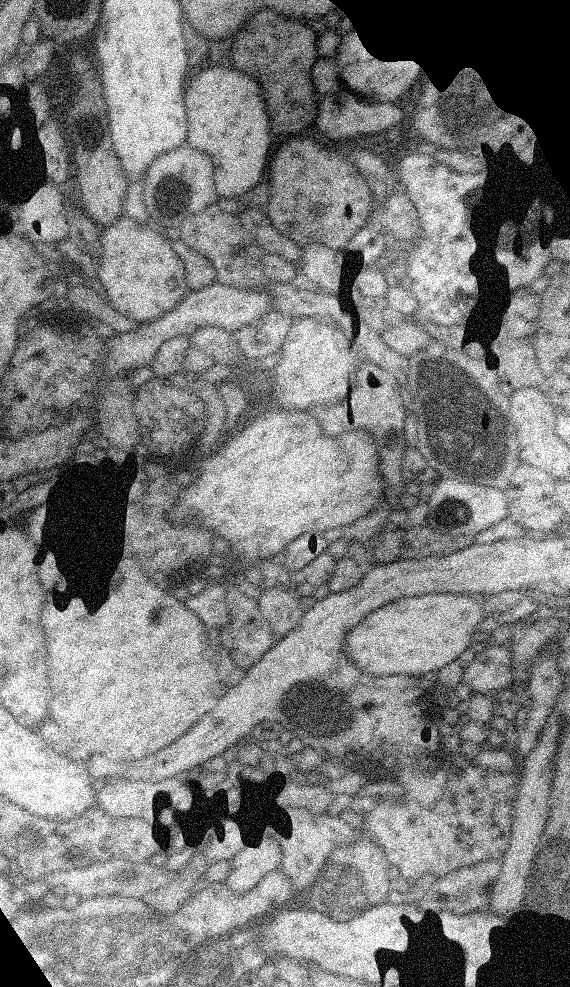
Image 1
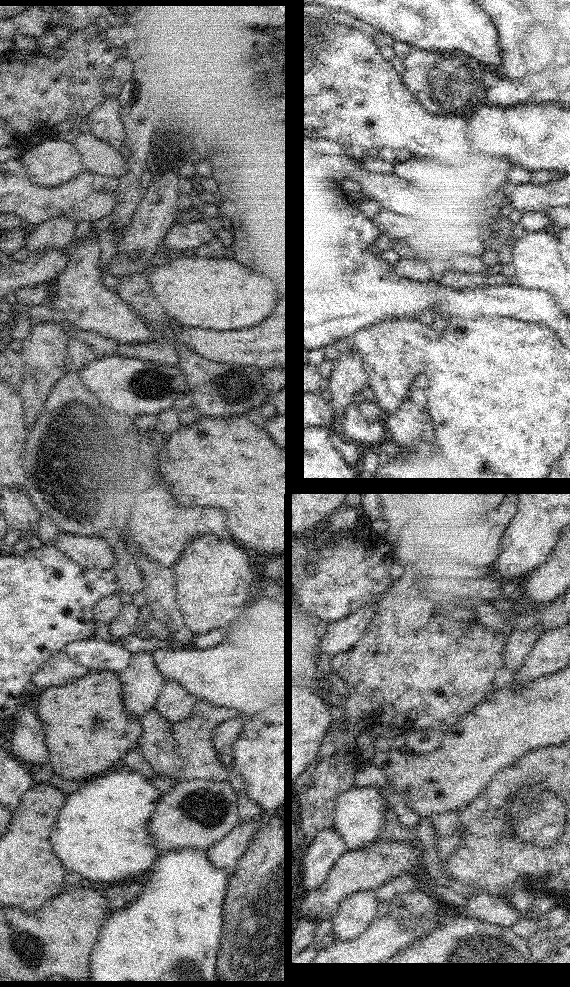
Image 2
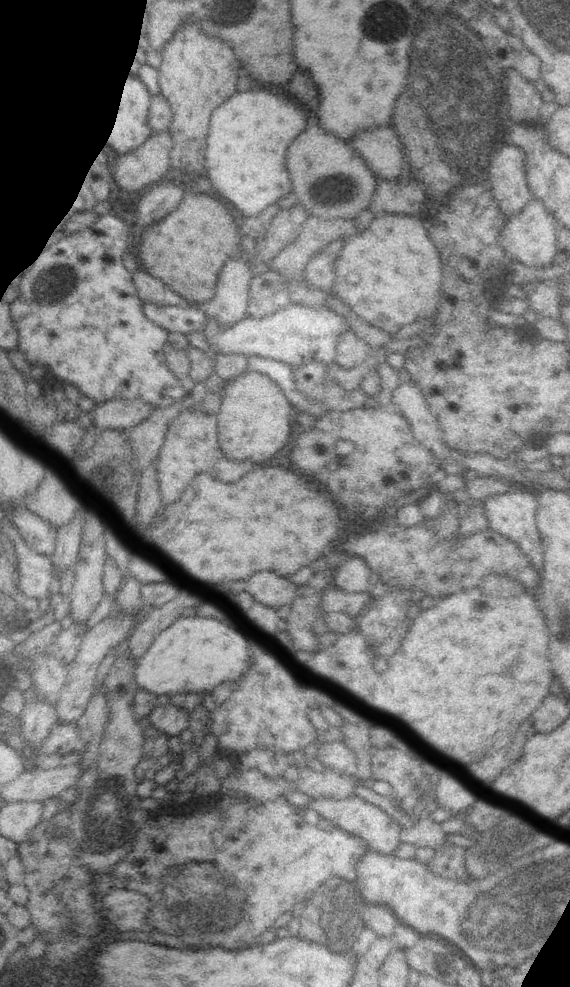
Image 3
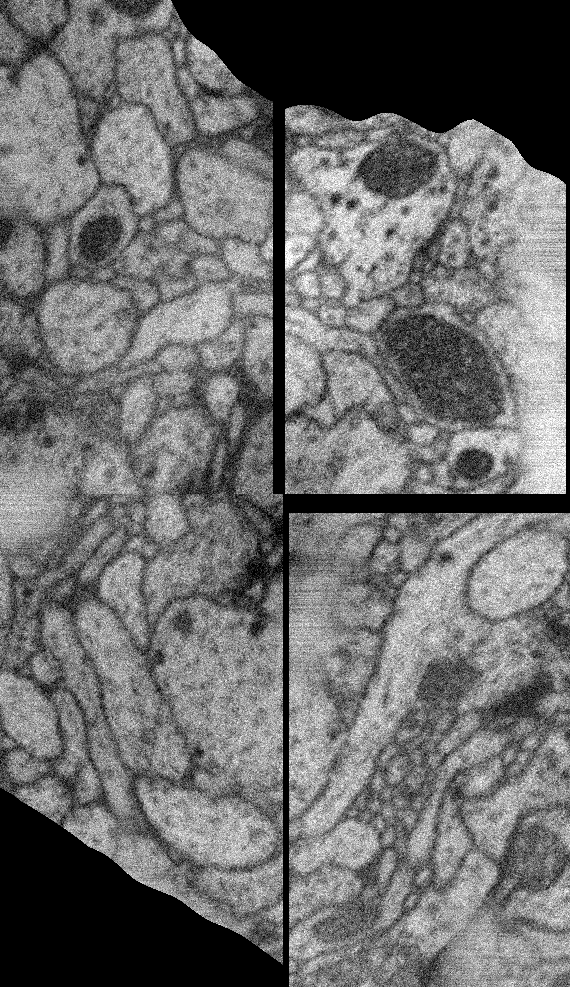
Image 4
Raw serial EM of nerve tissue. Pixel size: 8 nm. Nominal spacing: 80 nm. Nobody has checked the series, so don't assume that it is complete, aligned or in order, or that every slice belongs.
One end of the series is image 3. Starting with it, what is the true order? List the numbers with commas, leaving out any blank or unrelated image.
3, 2, 4, 1

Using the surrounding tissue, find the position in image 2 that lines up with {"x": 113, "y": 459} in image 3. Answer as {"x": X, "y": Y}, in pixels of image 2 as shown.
{"x": 73, "y": 505}

